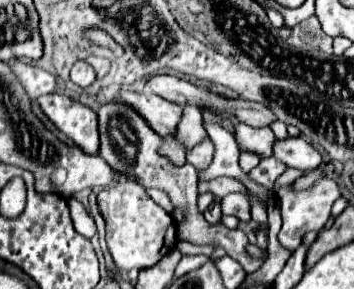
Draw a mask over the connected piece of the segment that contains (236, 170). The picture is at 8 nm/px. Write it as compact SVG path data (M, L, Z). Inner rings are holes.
M201 109L200 111L204 121L203 126L216 147L214 147L214 159L212 159L212 163L204 171L198 172L199 180L210 181L210 179L216 179L220 175L240 177L252 189L252 193L256 193L260 197L266 195L266 189L254 185L246 177L246 173L238 167L238 155L240 155L240 151L238 151L236 139L219 125L216 113L207 109Z

